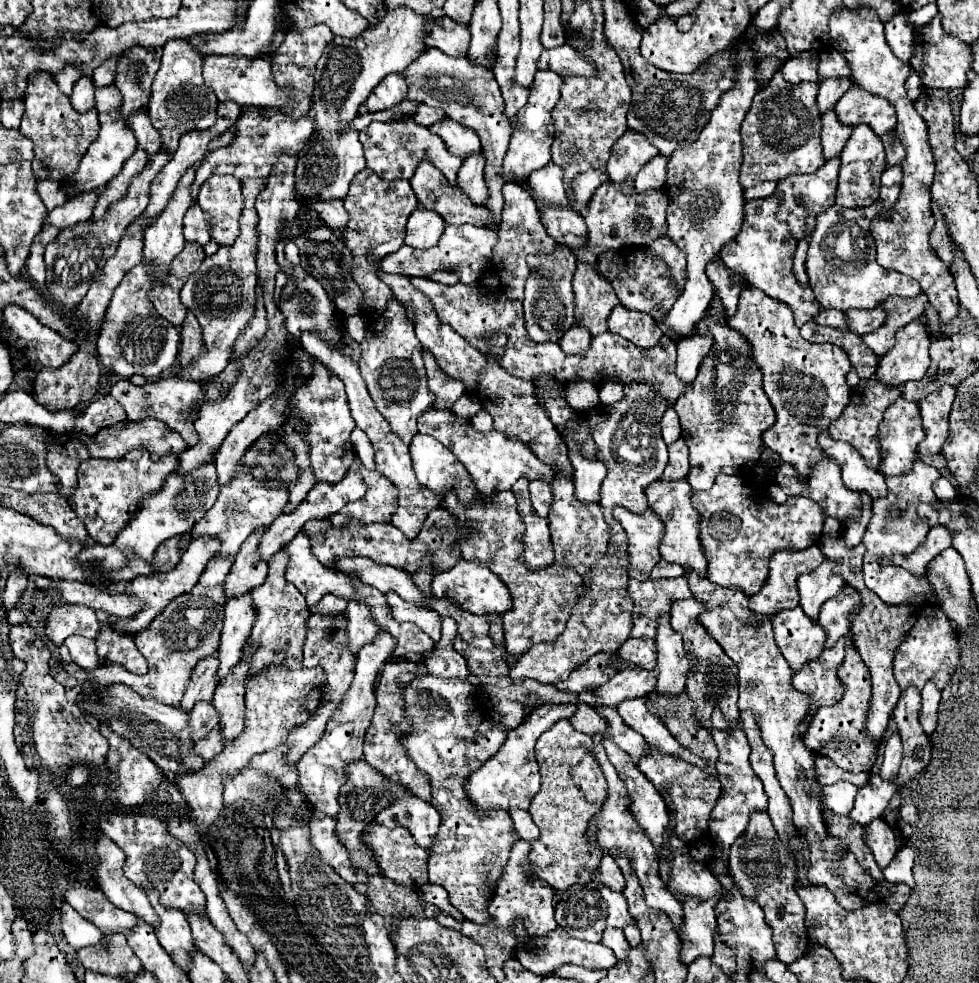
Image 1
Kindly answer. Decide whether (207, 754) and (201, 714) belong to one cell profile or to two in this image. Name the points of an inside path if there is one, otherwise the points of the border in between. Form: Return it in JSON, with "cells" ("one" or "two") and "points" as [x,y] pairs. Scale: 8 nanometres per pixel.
{"cells":"two","points":[[196,745],[198,745],[200,740],[203,740],[205,737],[208,737],[213,732],[213,729],[217,727]]}

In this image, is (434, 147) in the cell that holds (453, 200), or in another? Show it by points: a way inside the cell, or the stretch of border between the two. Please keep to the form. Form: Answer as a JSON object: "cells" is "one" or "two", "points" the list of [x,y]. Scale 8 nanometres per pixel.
{"cells":"two","points":[[409,180],[414,175],[416,168],[421,164],[421,161],[423,159],[430,159],[432,164],[446,177],[446,180],[453,187],[457,187]]}

